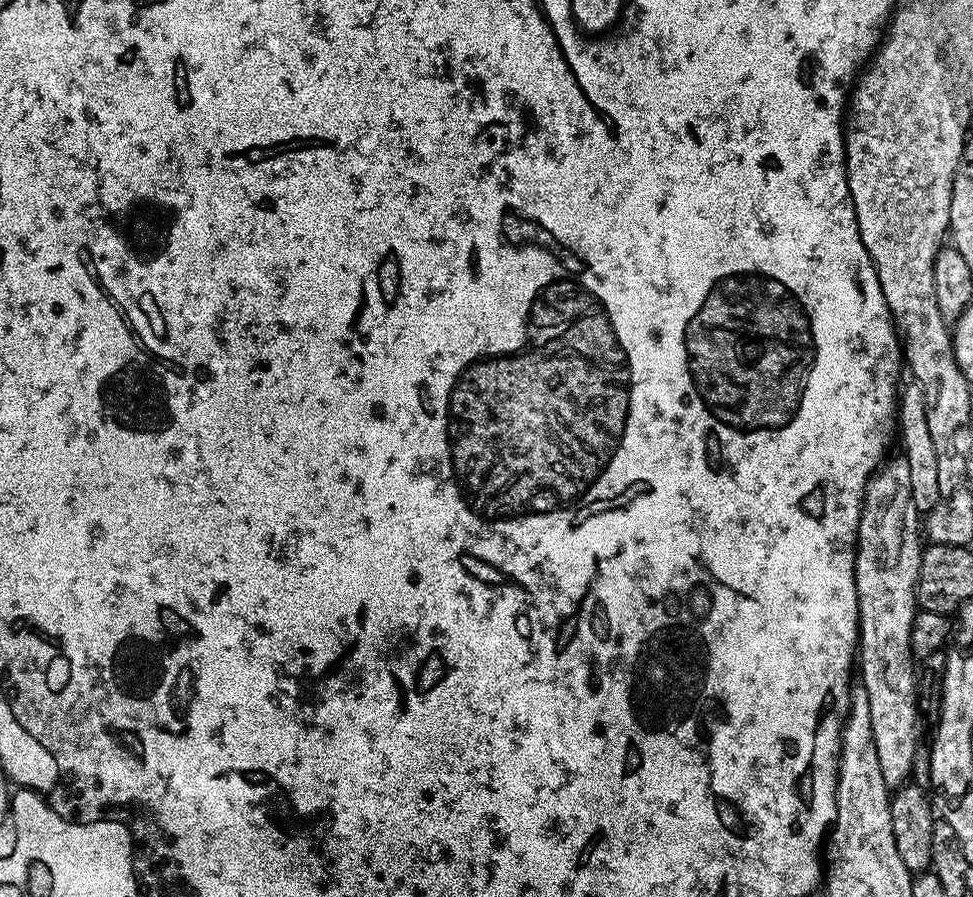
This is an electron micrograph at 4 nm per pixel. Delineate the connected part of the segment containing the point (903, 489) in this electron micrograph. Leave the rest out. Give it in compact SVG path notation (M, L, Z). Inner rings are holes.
M903 458L885 459L873 472L864 491L864 505L860 511L860 525L856 531L856 593L860 595L860 638L858 641L858 680L866 690L870 702L870 726L874 730L874 750L878 750L878 766L882 766L882 778L886 778L889 789L895 790L909 779L912 772L912 763L916 760L916 708L918 712L918 668L917 661L912 654L910 646L910 630L918 611L916 602L916 583L920 569L920 553L922 543L916 537L916 528L908 524L908 512L913 511L912 491L910 490L910 466Z

